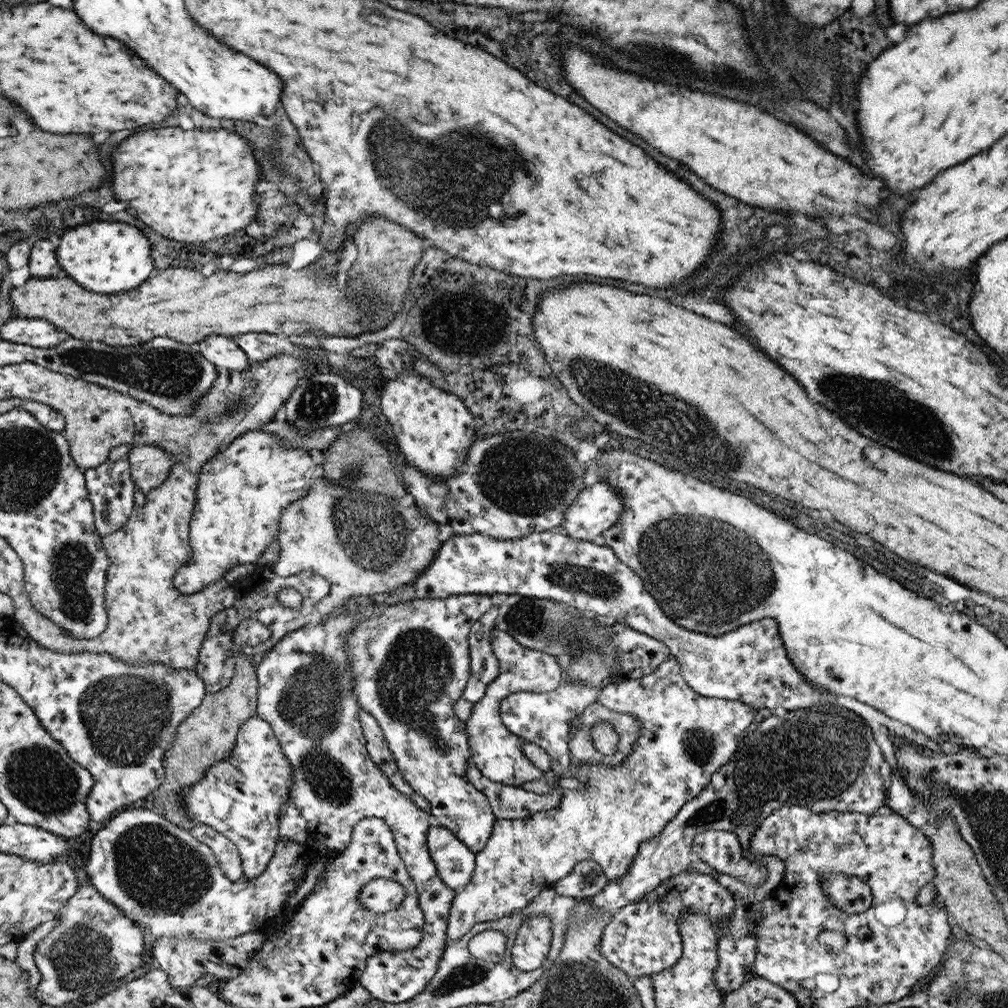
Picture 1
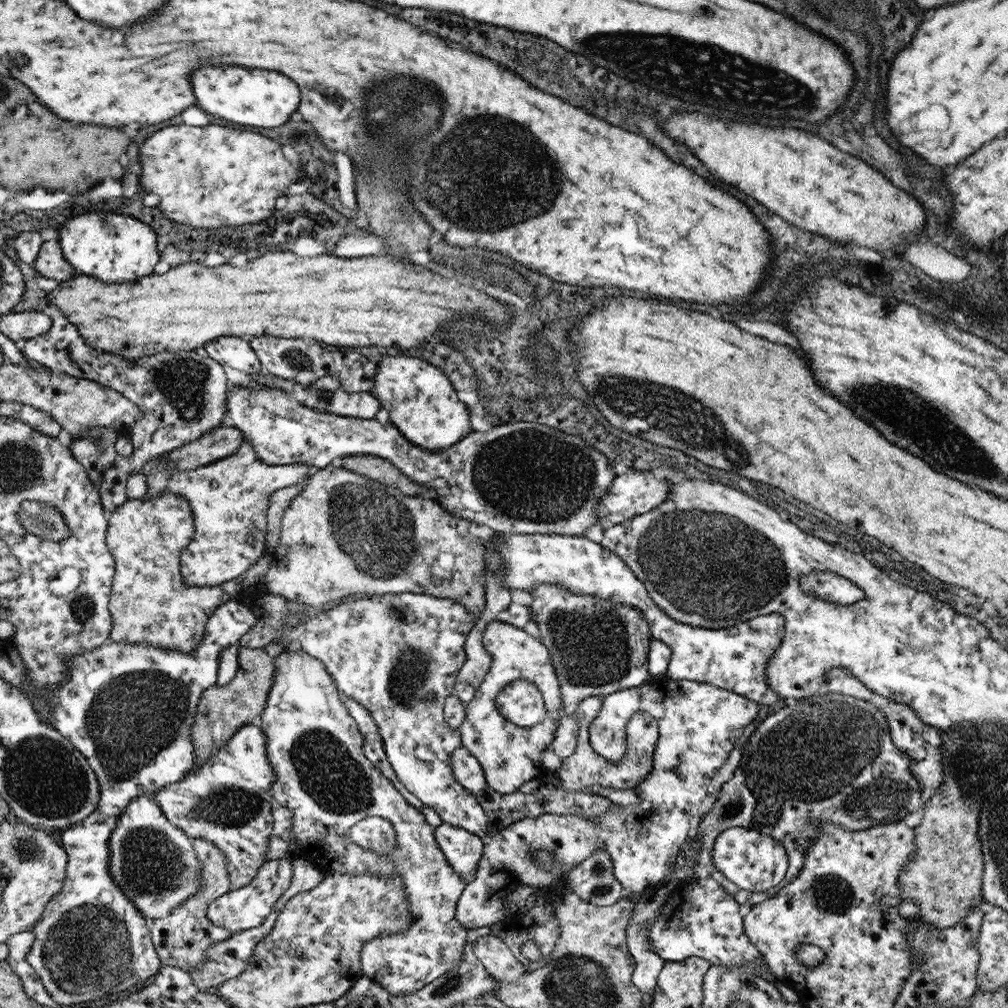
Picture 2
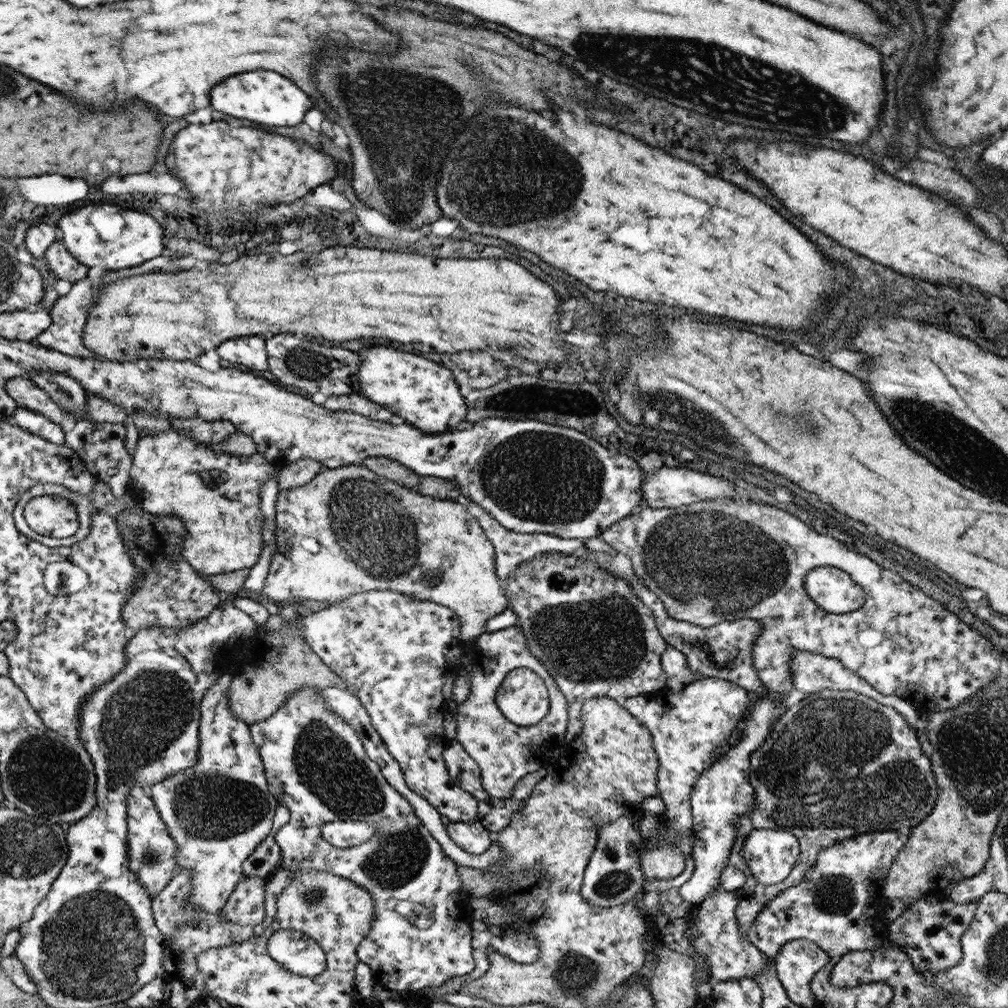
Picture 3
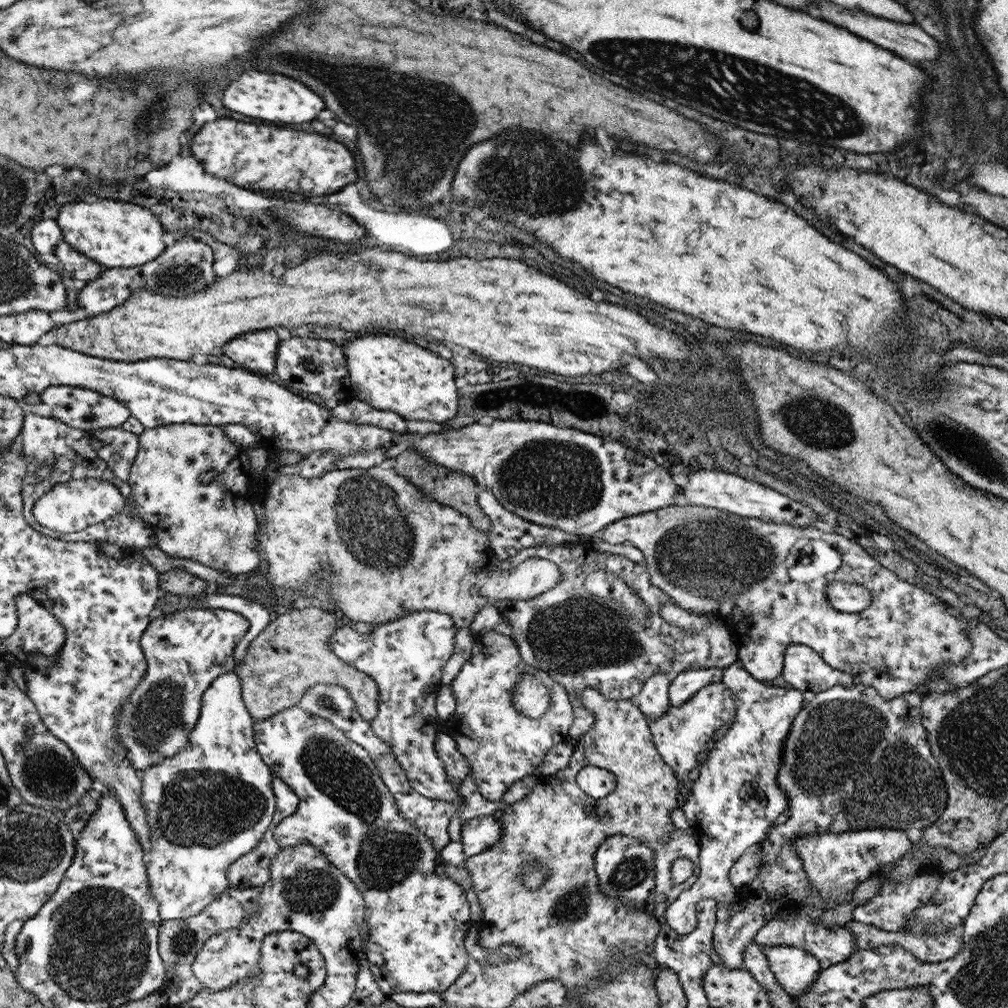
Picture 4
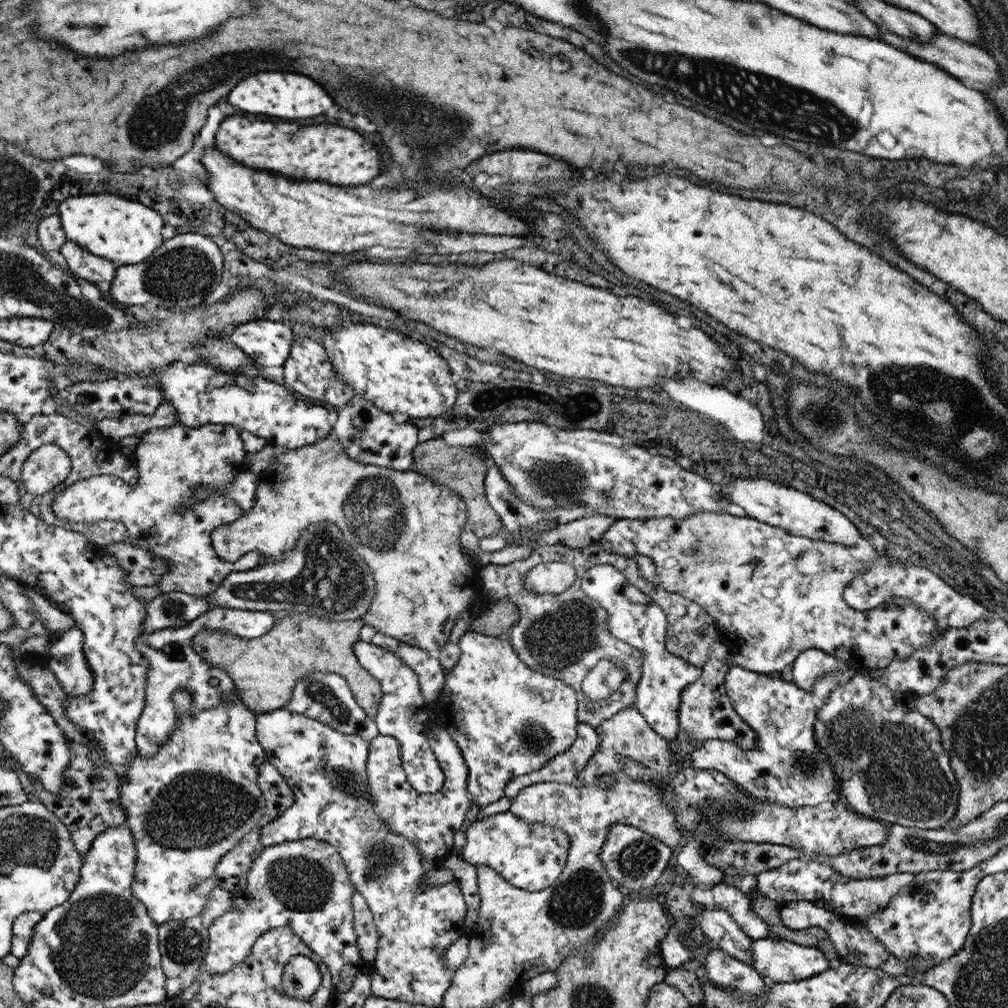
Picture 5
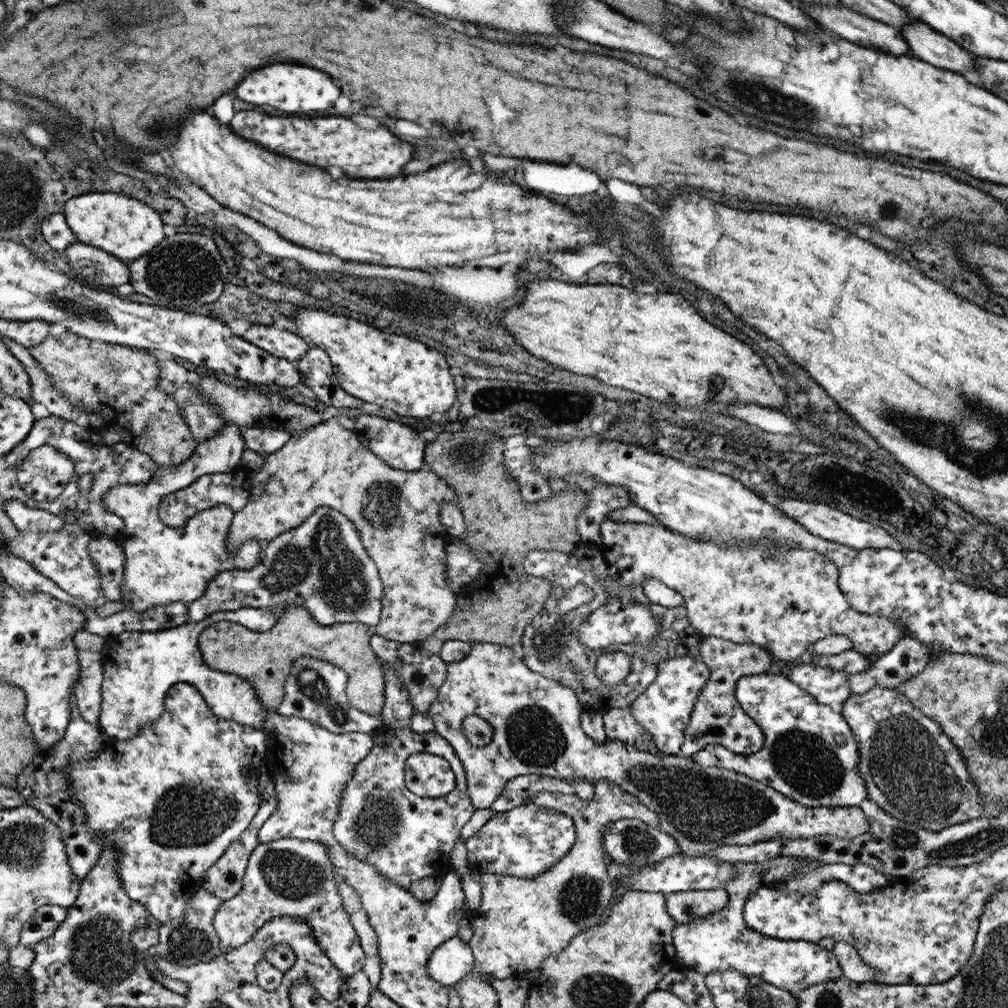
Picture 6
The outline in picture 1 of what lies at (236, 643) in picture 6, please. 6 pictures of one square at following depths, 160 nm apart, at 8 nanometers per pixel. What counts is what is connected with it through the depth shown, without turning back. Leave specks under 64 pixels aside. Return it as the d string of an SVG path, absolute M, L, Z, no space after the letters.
M233 650L234 671L228 685L216 693L208 693L199 707L179 724L173 736L168 752L163 754L163 766L166 770L164 782L152 794L153 802L161 807L160 816L184 830L190 830L196 823L181 808L180 792L199 782L218 761L223 761L235 747L236 732L240 724L256 714L258 681L255 664L257 659L244 657Z

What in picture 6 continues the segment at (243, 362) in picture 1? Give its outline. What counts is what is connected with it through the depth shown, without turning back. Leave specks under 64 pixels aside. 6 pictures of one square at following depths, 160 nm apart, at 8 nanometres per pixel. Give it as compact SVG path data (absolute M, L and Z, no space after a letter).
M251 324L241 334L241 338L252 342L265 352L285 360L297 360L308 349L305 341L287 330L277 330L273 326L263 324Z

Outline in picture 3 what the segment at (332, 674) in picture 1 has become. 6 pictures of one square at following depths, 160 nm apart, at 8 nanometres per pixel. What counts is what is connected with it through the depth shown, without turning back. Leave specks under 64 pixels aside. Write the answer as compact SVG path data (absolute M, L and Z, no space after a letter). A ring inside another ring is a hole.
M301 687L292 692L292 695L284 700L283 706L279 706L275 714L248 725L251 730L252 741L255 743L256 749L259 750L260 760L264 764L264 773L267 777L269 792L276 798L278 805L285 807L289 811L288 821L277 830L274 834L275 842L279 845L282 856L281 869L288 869L293 873L303 871L317 871L319 873L329 873L341 879L347 879L363 888L368 889L375 901L375 915L372 918L371 930L364 939L361 940L356 948L356 956L359 962L366 964L372 972L372 980L375 986L389 989L394 993L400 991L419 991L427 987L438 987L440 984L447 982L453 977L467 975L475 968L475 960L471 958L471 928L469 922L471 918L465 916L467 914L467 900L461 900L461 889L463 885L460 881L460 876L456 872L457 865L453 864L447 854L440 847L440 843L431 835L431 833L423 825L420 817L413 812L412 806L404 797L390 785L380 772L379 766L375 765L366 756L362 743L355 736L353 728L349 726L340 716L337 716L326 704L324 698L320 695L319 689L315 687ZM333 820L364 820L370 825L375 826L377 832L369 841L366 841L362 846L348 847L338 849L327 843L321 837L319 828L325 822L333 822Z

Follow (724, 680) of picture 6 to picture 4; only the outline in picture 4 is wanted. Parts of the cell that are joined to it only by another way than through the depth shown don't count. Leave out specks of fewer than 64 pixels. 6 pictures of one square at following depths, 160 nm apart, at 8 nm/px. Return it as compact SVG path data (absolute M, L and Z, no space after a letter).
M719 667L688 668L673 676L669 684L669 701L671 706L682 705L692 694L700 688L720 682L723 669Z

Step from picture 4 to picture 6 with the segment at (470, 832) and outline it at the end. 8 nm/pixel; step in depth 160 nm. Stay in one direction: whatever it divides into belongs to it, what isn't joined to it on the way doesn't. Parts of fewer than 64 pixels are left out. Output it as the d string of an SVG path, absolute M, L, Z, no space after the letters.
M526 802L511 810L493 813L465 843L470 869L478 874L513 876L533 879L548 871L576 842L572 817L553 809Z

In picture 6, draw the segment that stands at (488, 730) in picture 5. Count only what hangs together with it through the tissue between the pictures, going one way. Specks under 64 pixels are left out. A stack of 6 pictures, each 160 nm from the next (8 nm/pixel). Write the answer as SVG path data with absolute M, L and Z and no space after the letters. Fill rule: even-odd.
M472 642L465 658L446 665L444 683L439 687L434 703L424 714L433 721L434 732L452 746L456 757L463 762L468 796L476 809L488 808L500 796L503 785L510 778L535 774L565 780L583 779L592 785L601 779L618 784L623 792L631 794L645 808L658 814L661 823L657 828L672 836L679 846L679 852L685 856L725 845L752 845L777 838L797 840L823 834L855 838L868 831L868 819L856 806L803 807L756 780L723 768L701 767L689 757L641 752L620 741L597 743L581 729L582 713L583 705L579 703L573 689L533 672L522 658L513 656L511 648L495 643ZM469 715L477 715L491 724L491 743L475 748L465 740L462 735L463 720Z

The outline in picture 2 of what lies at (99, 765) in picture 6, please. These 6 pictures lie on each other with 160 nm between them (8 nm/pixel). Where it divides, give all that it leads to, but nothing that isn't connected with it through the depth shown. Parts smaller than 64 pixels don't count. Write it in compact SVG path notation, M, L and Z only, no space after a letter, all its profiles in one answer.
M256 721L247 723L229 737L227 743L213 752L203 765L195 767L183 779L168 784L151 795L151 799L160 806L161 812L164 812L173 826L180 828L190 840L208 840L224 854L230 890L237 891L252 882L256 873L264 865L264 858L268 851L274 807L271 789L275 774L267 758L267 741L268 738L264 732L261 732L260 725Z

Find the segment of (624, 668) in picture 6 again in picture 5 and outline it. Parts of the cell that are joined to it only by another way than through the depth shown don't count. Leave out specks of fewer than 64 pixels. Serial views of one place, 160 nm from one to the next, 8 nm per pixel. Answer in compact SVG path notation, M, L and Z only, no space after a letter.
M601 660L584 676L581 689L589 700L595 701L608 697L616 691L626 672L610 660Z

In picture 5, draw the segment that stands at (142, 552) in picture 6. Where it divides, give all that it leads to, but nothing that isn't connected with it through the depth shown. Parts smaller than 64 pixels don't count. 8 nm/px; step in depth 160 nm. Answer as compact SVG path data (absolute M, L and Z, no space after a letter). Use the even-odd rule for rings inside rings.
M210 424L199 428L187 428L183 425L156 427L145 430L134 448L133 457L137 469L135 484L125 484L118 476L95 475L76 480L65 487L52 499L52 513L59 520L67 522L96 522L97 520L117 521L126 528L127 543L151 552L155 558L165 559L168 571L164 572L157 585L163 593L182 592L191 596L203 597L216 590L220 582L230 572L251 570L259 565L257 551L246 552L235 562L226 561L212 549L212 530L224 524L232 523L243 514L241 506L226 493L226 486L233 477L248 470L244 463L247 452L240 439L240 433L233 425ZM200 488L216 488L199 502L193 503L184 511L176 511L178 504L184 504L192 492Z

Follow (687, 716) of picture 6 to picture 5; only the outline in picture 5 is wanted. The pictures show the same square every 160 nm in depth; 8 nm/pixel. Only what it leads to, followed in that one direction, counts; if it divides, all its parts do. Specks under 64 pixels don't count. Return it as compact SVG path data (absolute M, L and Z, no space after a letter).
M606 564L593 565L581 575L580 587L608 612L606 620L608 631L620 641L639 649L643 656L643 671L636 684L633 706L643 714L651 728L665 740L677 738L681 692L689 683L699 678L701 667L689 664L667 651L664 647L666 615L661 606L655 599L643 594L627 582L620 570Z

